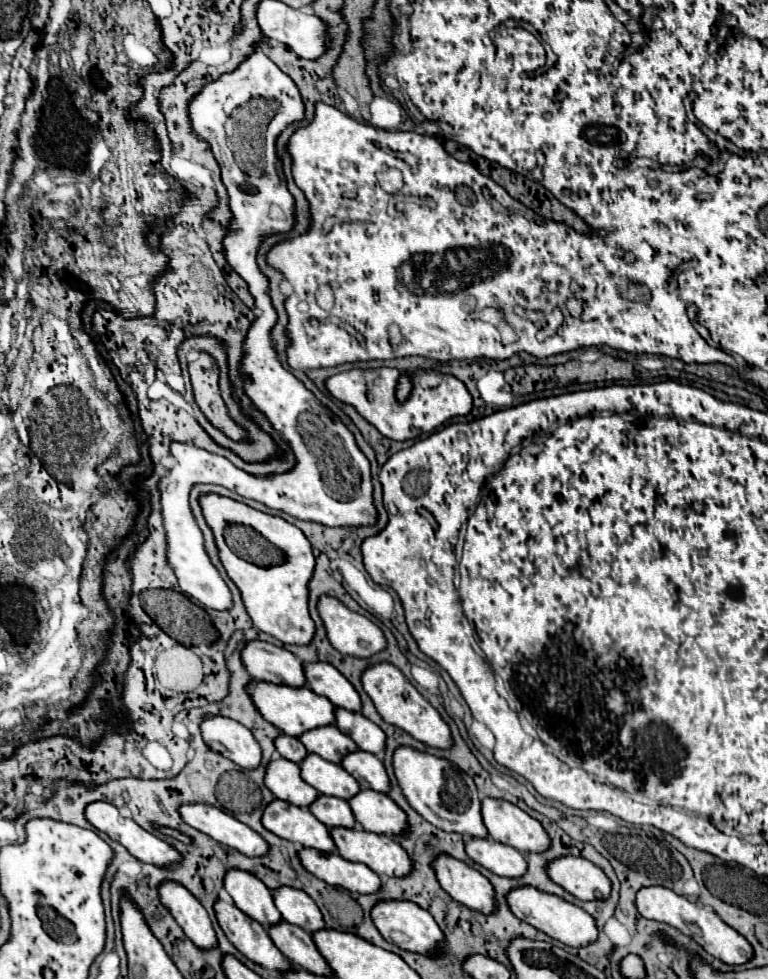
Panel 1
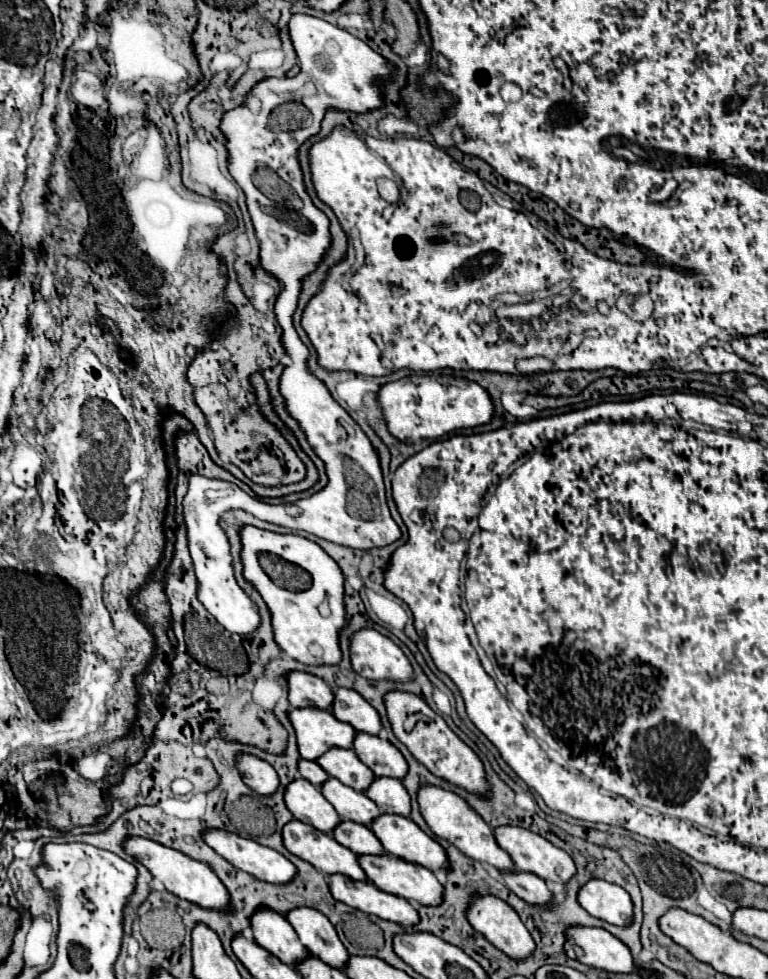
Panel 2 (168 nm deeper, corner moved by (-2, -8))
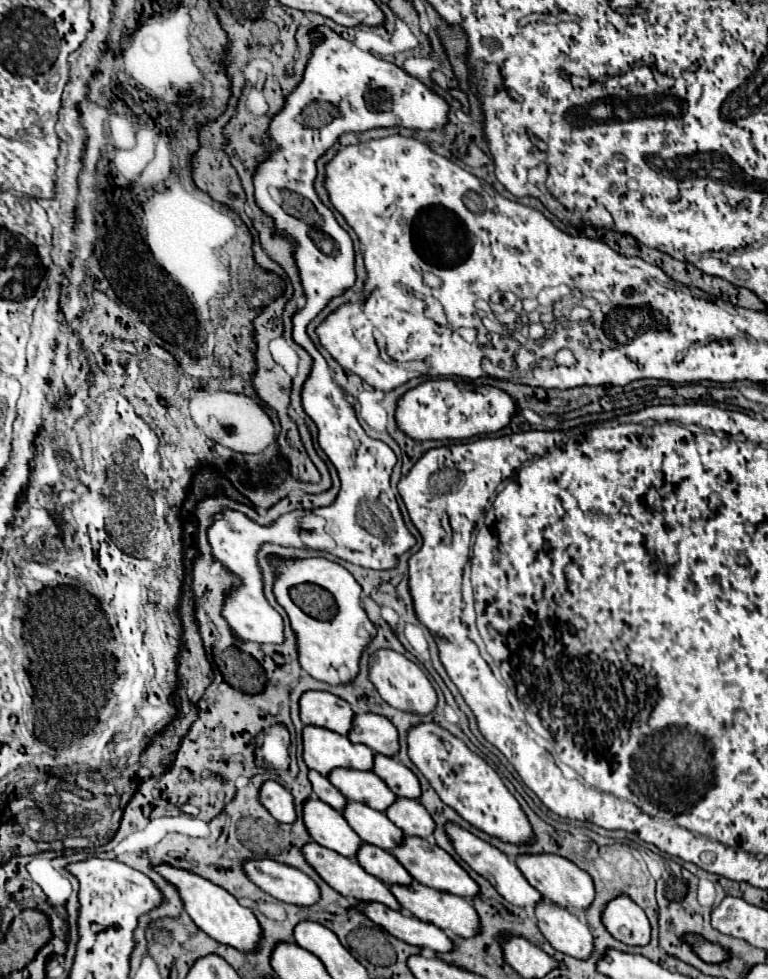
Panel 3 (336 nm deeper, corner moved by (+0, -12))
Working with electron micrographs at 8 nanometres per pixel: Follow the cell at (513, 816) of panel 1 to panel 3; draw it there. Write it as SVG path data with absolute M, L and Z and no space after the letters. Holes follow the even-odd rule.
M523 853L515 857L515 863L519 871L525 875L525 879L549 901L561 905L561 907L575 907L575 909L585 909L593 901L593 881L591 877L579 869L575 863L561 855L553 853Z

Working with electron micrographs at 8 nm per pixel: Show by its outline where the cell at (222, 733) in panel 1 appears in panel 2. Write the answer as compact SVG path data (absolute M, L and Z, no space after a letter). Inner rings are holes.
M239 755L237 761L239 761L237 767L243 775L245 785L251 787L255 793L263 797L271 797L277 791L279 777L269 763L257 759L255 755Z

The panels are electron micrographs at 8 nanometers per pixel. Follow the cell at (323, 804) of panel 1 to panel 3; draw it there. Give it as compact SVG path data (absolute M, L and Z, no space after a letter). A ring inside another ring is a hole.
M361 843L357 851L357 863L371 873L373 877L381 879L383 883L399 883L399 885L409 885L413 879L405 871L405 867L385 849L371 845L371 843Z

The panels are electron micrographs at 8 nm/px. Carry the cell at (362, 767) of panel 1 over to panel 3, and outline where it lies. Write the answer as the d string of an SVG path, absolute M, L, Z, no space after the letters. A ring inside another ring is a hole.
M397 797L387 809L385 815L399 825L399 829L405 835L415 835L415 837L429 837L433 833L433 819L425 811L425 807L417 799L407 799L407 797Z

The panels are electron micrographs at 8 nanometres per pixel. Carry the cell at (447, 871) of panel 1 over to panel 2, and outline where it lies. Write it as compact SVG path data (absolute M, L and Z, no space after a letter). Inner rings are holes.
M491 895L475 897L467 917L473 929L479 931L491 945L501 949L507 957L523 961L533 955L535 941L531 933L505 901Z

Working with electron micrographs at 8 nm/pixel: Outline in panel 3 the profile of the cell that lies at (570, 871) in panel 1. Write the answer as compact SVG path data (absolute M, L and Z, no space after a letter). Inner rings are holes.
M617 895L605 903L601 913L605 929L627 945L645 945L651 935L651 927L645 911L627 895Z

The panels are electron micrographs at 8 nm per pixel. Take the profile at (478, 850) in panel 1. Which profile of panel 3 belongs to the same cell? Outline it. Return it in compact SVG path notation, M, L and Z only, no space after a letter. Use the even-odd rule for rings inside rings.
M545 897L535 905L533 913L541 933L553 945L553 949L577 959L587 959L591 955L593 937L589 927L579 917Z

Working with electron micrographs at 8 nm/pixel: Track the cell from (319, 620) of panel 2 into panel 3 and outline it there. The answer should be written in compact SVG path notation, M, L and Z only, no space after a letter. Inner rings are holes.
M269 555L269 563L275 573L273 593L277 603L285 609L291 621L291 629L297 637L297 653L299 653L299 665L315 679L325 681L329 685L343 685L351 683L359 671L359 657L363 647L371 641L375 635L373 623L367 619L365 609L361 605L361 587L353 579L353 575L341 567L339 563L321 559L321 557L309 557L309 559L283 559ZM295 581L315 581L315 585L323 585L323 589L331 591L335 597L337 613L331 621L315 621L313 617L307 617L301 609L295 609L291 605L291 599L287 597L287 585L295 585Z

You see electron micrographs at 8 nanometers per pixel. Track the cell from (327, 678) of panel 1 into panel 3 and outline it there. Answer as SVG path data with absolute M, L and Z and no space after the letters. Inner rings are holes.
M357 713L351 731L347 733L347 739L351 743L363 743L373 751L389 757L393 757L399 751L397 729L391 721L387 721L387 717L375 713Z

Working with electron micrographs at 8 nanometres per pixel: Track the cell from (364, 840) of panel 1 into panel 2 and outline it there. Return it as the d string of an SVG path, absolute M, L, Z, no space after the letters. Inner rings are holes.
M391 855L359 857L359 863L365 869L367 879L375 887L379 887L381 891L397 895L397 897L403 897L403 899L409 899L411 903L417 903L417 905L433 905L433 907L441 905L443 885L437 881L433 871L429 871L429 869L425 869L421 865L415 865L415 863L407 863L407 861L397 859L397 857L391 857Z

